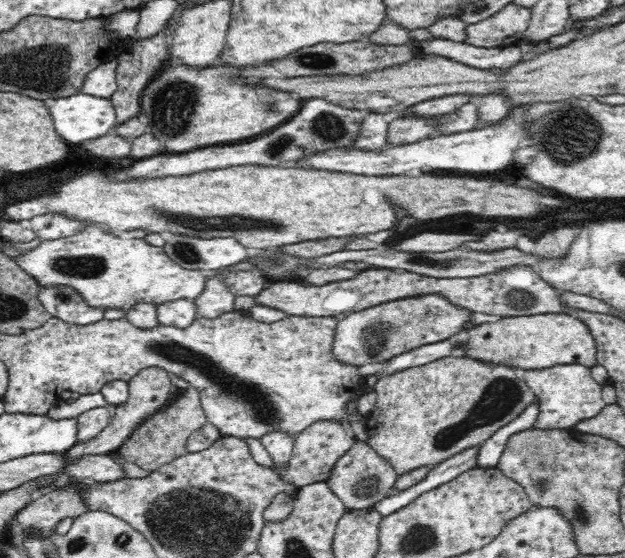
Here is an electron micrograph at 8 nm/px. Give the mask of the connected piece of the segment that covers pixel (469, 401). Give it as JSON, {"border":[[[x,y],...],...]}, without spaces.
{"border":[[[452,355],[381,378],[373,389],[377,394],[376,407],[367,414],[365,426],[370,448],[402,475],[416,468],[433,468],[470,446],[488,441],[499,429],[515,422],[527,407],[538,402],[537,395],[516,371],[515,368]]]}

